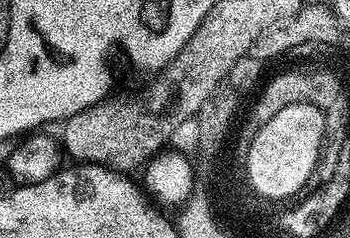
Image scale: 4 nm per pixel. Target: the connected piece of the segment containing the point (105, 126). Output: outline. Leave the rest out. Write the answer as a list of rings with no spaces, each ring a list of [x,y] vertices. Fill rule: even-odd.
[[[169,102],[169,109],[164,118],[154,118],[151,114],[135,112],[129,119],[126,118],[122,105],[107,106],[100,104],[82,110],[66,122],[62,123],[63,138],[61,137],[61,150],[67,154],[75,164],[89,166],[103,166],[106,170],[116,170],[119,174],[130,175],[155,157],[164,149],[163,141],[167,138],[171,126],[180,125],[188,121],[187,117],[179,114],[179,104]],[[133,130],[133,138],[131,138]]]

